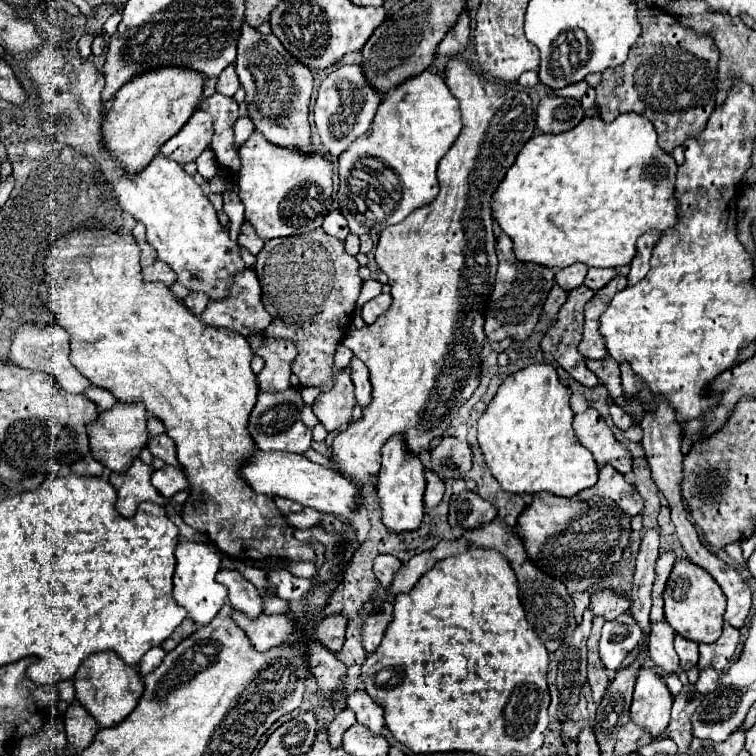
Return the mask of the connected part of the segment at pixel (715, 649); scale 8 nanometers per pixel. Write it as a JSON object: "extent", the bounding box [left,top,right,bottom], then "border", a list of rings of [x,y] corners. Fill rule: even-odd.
{"extent":[700,622,738,670],"border":[[[724,622],[722,636],[712,644],[700,644],[700,668],[712,666],[716,670],[724,670],[734,656],[736,644],[738,644],[738,630],[732,628],[728,622]]]}

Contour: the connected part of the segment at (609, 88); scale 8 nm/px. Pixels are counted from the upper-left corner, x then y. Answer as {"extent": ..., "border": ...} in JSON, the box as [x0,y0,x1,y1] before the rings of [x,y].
{"extent":[596,8,720,152],"border":[[[658,8],[640,10],[638,20],[642,34],[632,46],[628,60],[604,70],[602,82],[596,86],[598,114],[606,122],[624,112],[642,114],[656,126],[660,146],[672,152],[684,140],[698,136],[714,110],[720,52],[710,36],[696,36],[690,28],[678,24],[678,18]]]}

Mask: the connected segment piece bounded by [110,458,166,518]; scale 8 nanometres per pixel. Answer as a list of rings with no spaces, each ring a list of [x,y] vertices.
[[[140,458],[134,460],[134,464],[122,472],[110,474],[110,484],[116,488],[118,492],[118,502],[116,502],[116,510],[130,518],[136,514],[138,504],[150,500],[158,506],[166,506],[166,498],[160,496],[160,492],[156,492],[156,488],[150,484],[150,476],[152,476],[152,466],[144,464]]]

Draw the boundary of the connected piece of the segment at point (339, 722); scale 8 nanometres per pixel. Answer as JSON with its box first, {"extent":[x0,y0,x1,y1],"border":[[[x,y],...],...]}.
{"extent":[328,708,356,748],"border":[[[344,708],[344,710],[340,710],[336,714],[336,718],[328,726],[328,740],[330,740],[332,748],[342,746],[342,736],[352,724],[356,724],[356,716],[354,716],[354,712],[350,708]]]}

